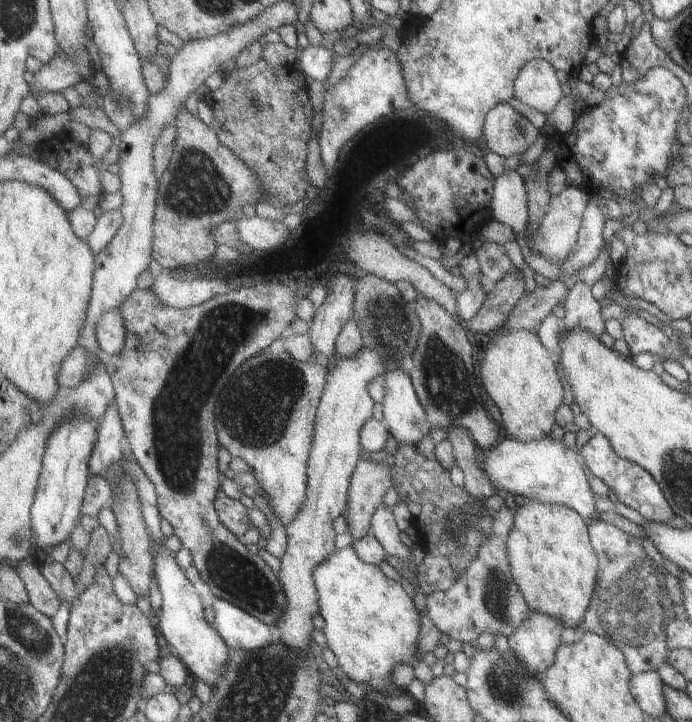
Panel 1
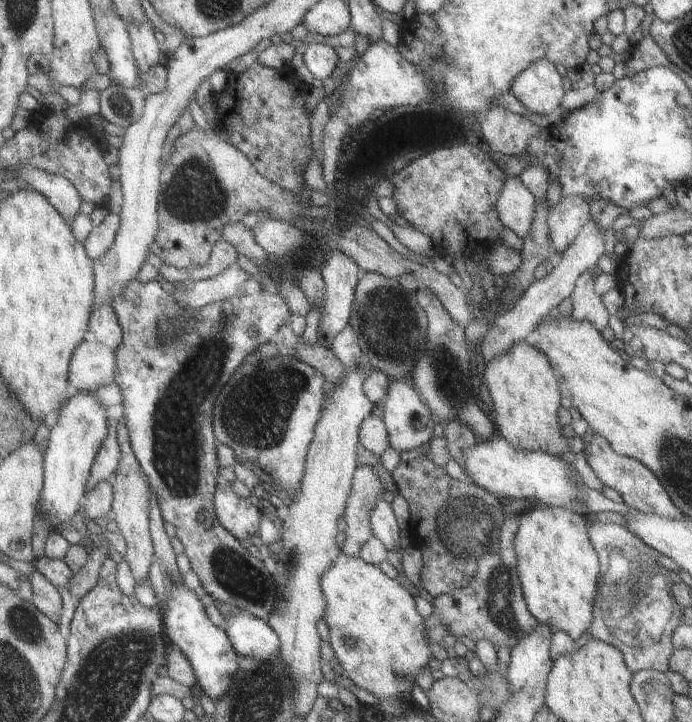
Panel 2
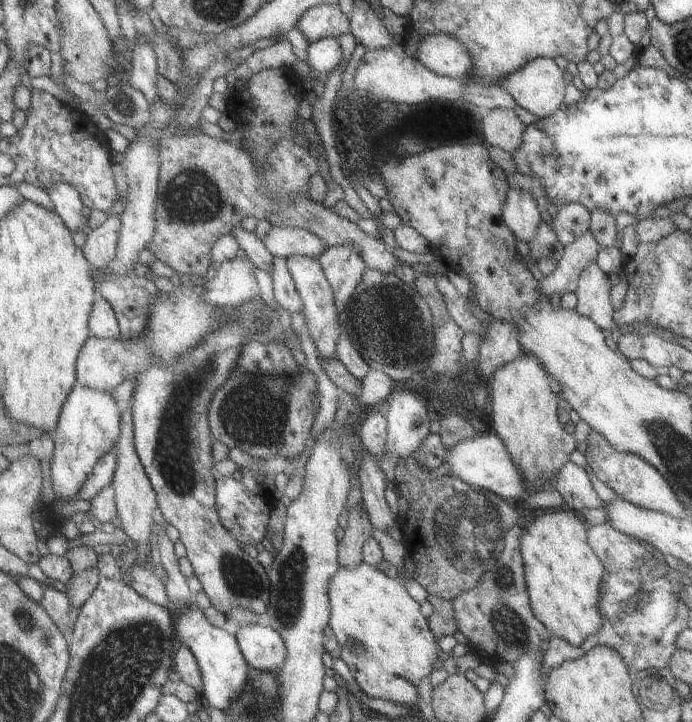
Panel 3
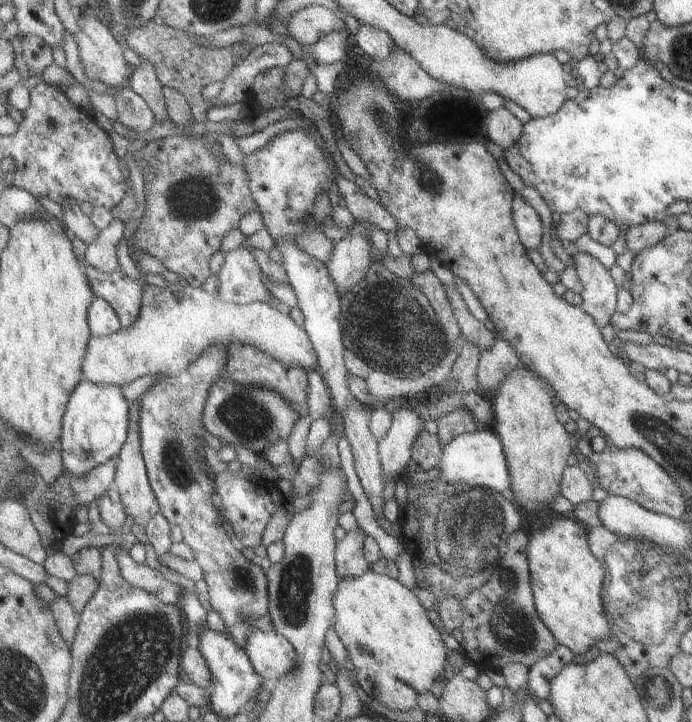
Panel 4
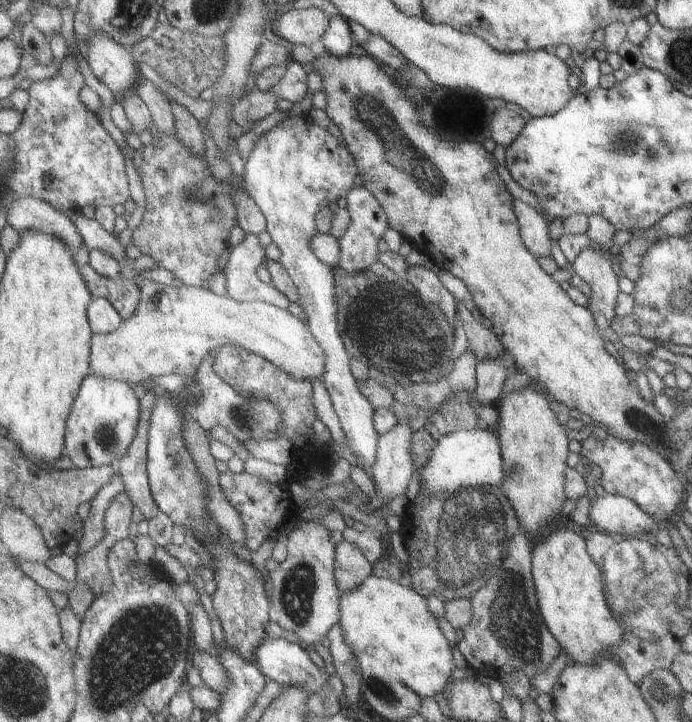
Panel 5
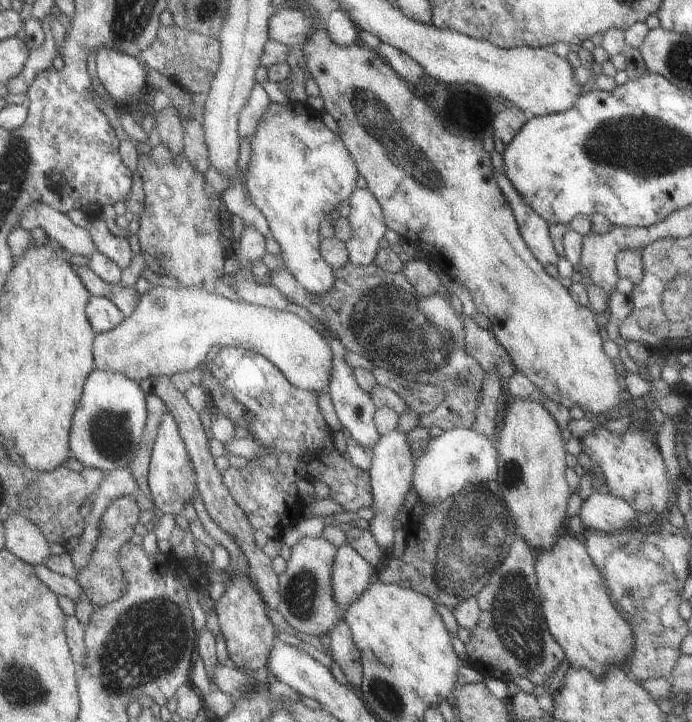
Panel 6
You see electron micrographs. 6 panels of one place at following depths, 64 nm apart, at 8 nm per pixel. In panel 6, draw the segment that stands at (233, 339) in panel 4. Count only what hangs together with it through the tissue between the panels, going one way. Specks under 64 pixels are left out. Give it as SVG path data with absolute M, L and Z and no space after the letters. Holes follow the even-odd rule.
M151 285L140 298L139 307L134 315L129 316L114 330L97 334L94 341L94 371L114 371L126 378L141 382L150 377L176 373L191 372L207 358L207 352L213 346L242 347L261 353L269 361L282 370L284 376L301 389L316 391L318 394L327 391L333 378L334 352L329 341L322 336L317 328L308 324L294 313L278 310L264 305L237 302L222 295L207 291L200 287L177 288Z

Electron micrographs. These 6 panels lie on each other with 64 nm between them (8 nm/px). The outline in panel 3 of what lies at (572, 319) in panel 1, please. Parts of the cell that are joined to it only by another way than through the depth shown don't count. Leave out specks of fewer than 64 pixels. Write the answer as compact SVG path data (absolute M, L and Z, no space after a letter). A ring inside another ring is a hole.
M591 262L581 270L573 292L577 299L574 312L591 320L597 329L613 328L614 323L615 313L608 298L611 286L605 278L607 274L602 273L595 262Z

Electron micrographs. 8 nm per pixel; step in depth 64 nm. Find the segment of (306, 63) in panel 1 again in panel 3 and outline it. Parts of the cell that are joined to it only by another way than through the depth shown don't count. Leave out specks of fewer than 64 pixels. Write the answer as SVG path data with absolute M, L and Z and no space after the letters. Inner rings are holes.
M326 37L309 45L306 50L307 60L317 76L325 78L329 72L337 69L344 52L334 37Z

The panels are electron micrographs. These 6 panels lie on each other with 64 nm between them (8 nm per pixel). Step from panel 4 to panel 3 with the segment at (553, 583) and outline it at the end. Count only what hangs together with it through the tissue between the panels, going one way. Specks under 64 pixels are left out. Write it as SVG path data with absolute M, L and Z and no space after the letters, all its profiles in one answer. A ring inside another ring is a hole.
M555 508L533 516L520 530L519 536L518 552L530 612L550 636L559 637L572 646L582 645L586 637L598 631L602 624L596 605L604 569L587 545L586 528L587 523L576 512L568 508Z

